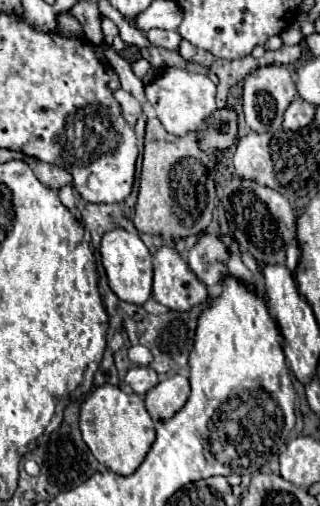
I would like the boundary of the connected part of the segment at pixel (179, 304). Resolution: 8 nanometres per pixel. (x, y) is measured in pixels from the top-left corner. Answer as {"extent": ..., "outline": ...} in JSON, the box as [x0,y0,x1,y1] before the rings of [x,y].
{"extent":[152,248,208,310],"outline":[[[160,248],[154,254],[152,298],[170,310],[190,310],[208,300],[206,286],[192,274],[174,248]]]}

